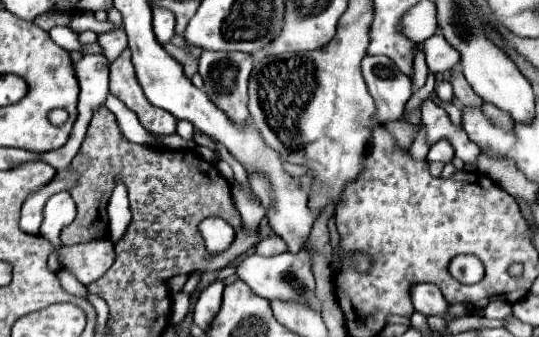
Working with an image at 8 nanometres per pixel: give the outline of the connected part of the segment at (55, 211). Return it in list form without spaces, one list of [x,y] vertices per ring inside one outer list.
[[[55,193],[49,197],[43,209],[43,225],[41,235],[53,243],[53,247],[61,247],[59,231],[75,219],[75,203],[71,193]]]

